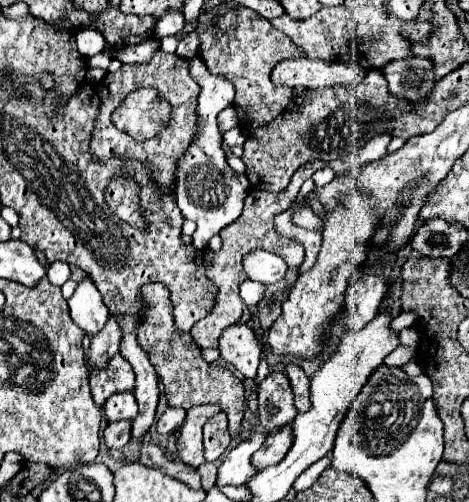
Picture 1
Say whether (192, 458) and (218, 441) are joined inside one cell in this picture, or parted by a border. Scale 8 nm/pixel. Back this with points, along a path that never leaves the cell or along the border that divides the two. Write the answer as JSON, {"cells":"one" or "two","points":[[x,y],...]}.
{"cells":"two","points":[[205,461],[202,428],[212,416],[223,411]]}

